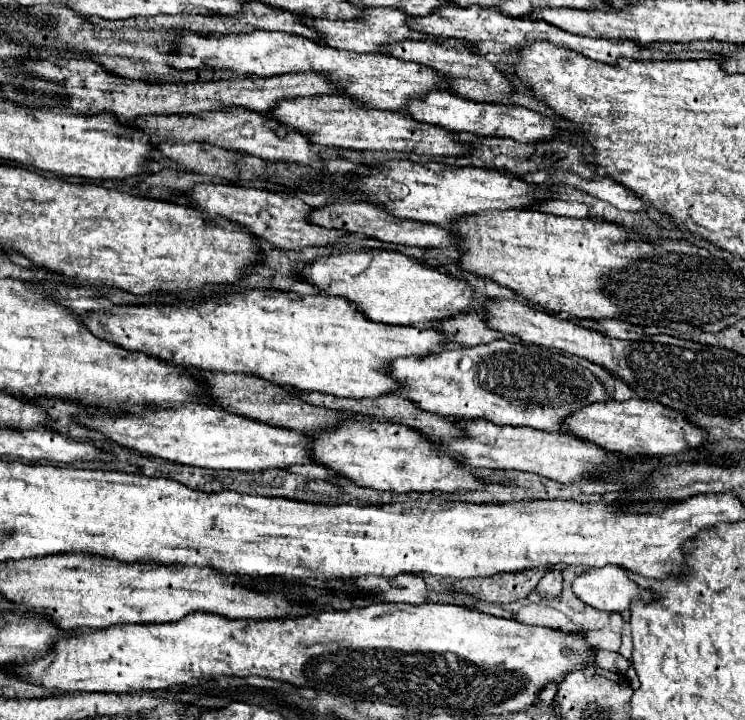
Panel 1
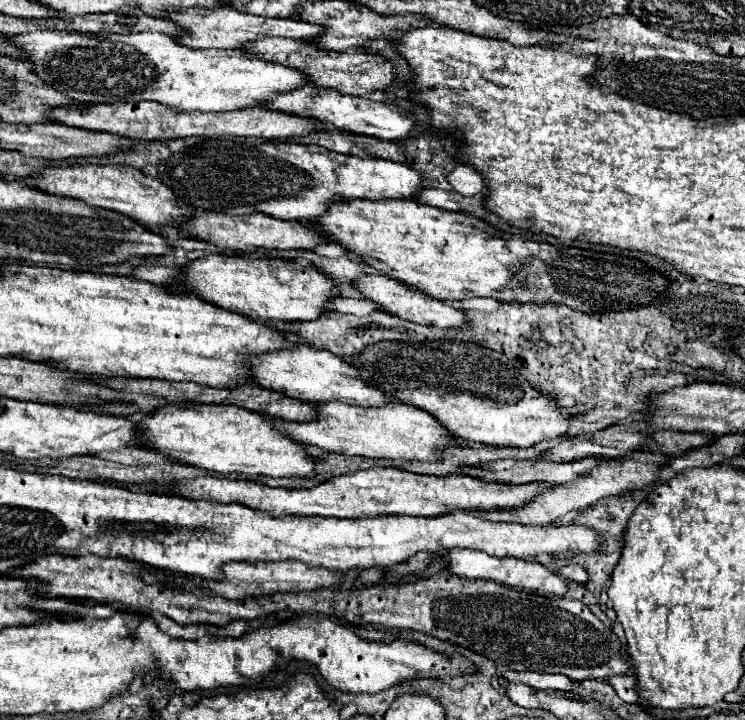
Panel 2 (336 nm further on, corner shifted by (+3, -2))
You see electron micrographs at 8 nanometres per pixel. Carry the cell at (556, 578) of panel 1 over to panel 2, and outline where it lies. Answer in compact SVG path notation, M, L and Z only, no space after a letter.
M565 565L565 567L559 567L559 575L569 579L569 581L575 581L575 583L585 583L587 581L587 571L581 567L581 565Z

